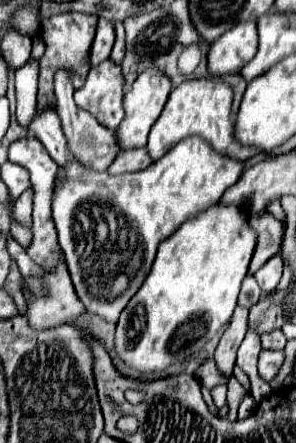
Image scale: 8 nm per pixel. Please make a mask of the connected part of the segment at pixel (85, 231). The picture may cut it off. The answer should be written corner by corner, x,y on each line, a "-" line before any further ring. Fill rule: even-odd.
50,104
36,108
28,128
30,134
44,144
58,166
66,168
66,182
54,190
52,198
58,242
66,254
76,294
84,302
86,312
98,314
108,322
118,320
128,300
142,286
154,262
158,244
174,234
188,218
216,206
224,188
232,186
240,178
244,166
244,162
216,156
216,152
212,152
212,148
208,148
208,144
198,136
190,136
158,162
152,162
146,170
110,176
108,172
90,172
72,160
60,118
-
98,210
108,210
108,214
112,212
114,220
110,220
110,216
106,220
-
94,212
98,212
98,218
104,218
106,222
102,244
96,244

